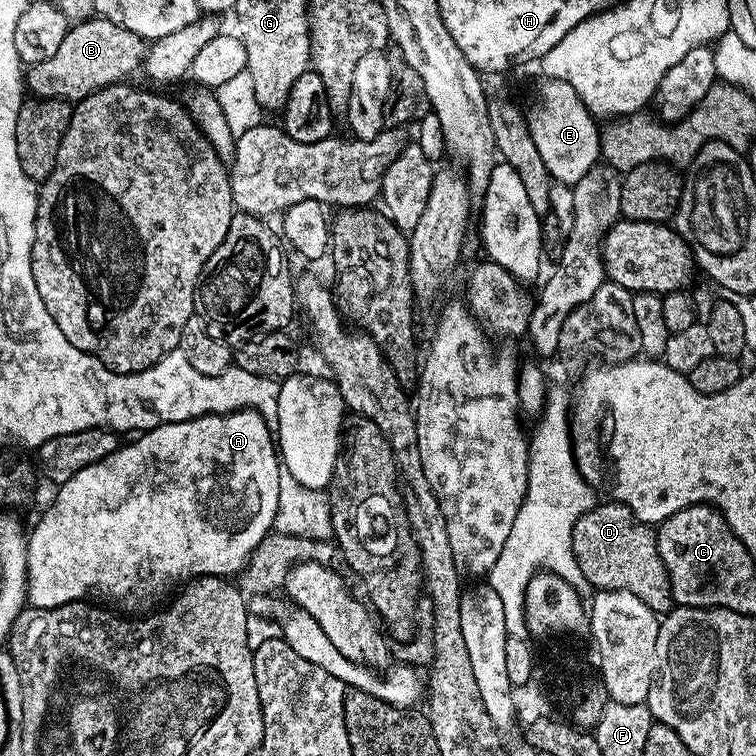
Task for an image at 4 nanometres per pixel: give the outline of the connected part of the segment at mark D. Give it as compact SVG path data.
M597 503L574 526L572 553L576 555L582 574L597 589L630 590L634 598L642 598L657 614L672 611L674 601L666 566L658 554L655 531L641 524L625 504Z

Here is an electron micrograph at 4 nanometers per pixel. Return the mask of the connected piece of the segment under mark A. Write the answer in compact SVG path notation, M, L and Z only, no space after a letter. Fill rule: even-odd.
M241 408L239 412L199 416L193 420L183 420L150 428L133 440L136 440L133 444L125 443L117 448L114 454L94 462L94 466L86 466L86 470L78 470L74 478L59 485L57 492L60 493L57 494L56 501L45 510L44 517L36 524L36 529L33 532L31 529L28 536L27 598L27 603L31 607L57 608L75 600L83 600L115 606L124 614L144 614L155 609L161 603L159 600L172 587L175 589L177 585L189 578L198 576L232 578L235 572L243 573L248 567L248 561L252 558L252 552L267 538L269 532L273 531L278 510L282 461L278 455L278 444L274 439L273 429L262 413L253 412L250 408Z

